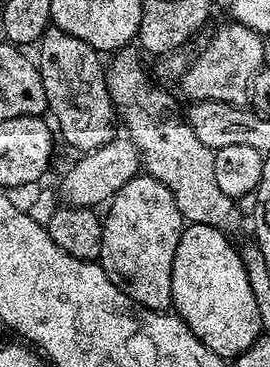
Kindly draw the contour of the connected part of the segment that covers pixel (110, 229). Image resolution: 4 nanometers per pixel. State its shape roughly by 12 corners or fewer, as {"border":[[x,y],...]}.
{"border":[[146,173],[108,204],[99,263],[136,306],[172,306],[185,226]]}

